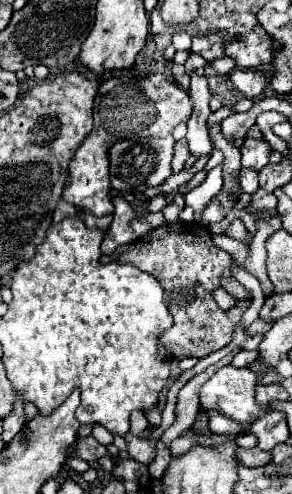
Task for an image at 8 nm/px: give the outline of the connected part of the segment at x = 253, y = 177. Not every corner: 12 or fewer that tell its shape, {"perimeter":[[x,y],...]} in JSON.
{"perimeter":[[241,169],[239,185],[243,193],[259,187],[257,171]]}

